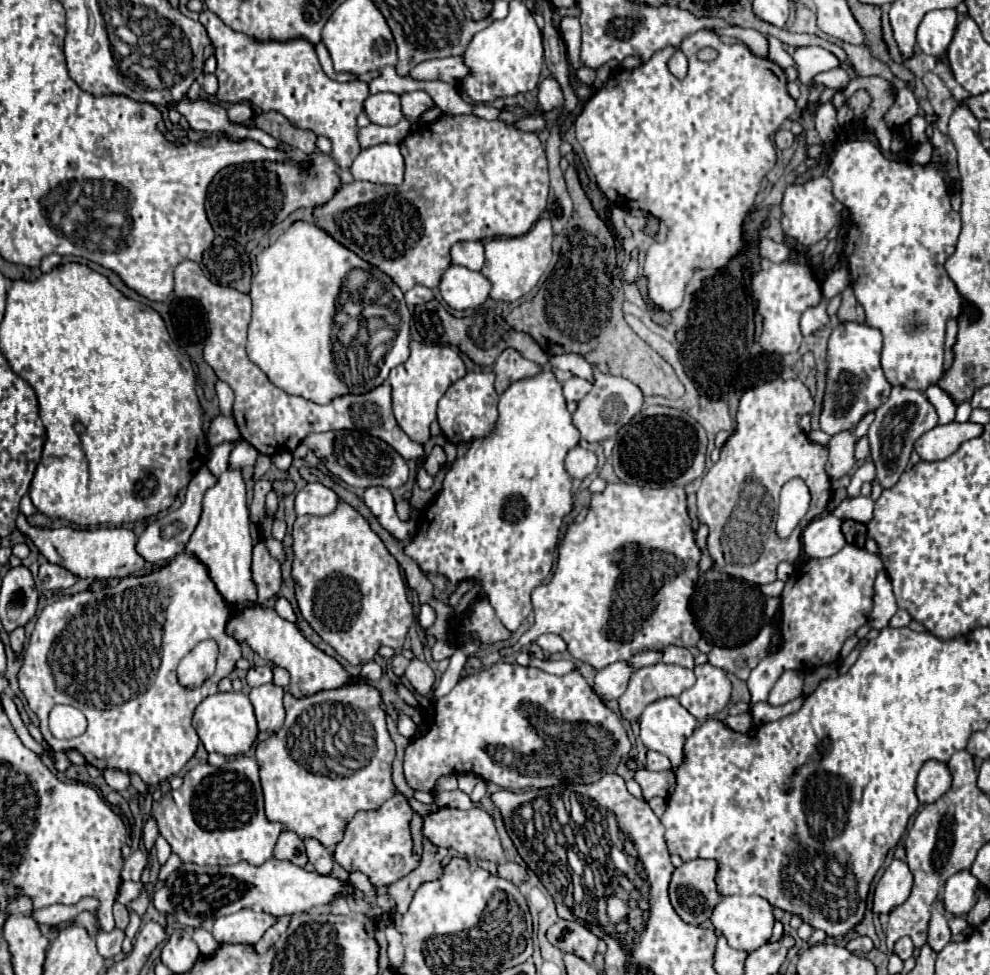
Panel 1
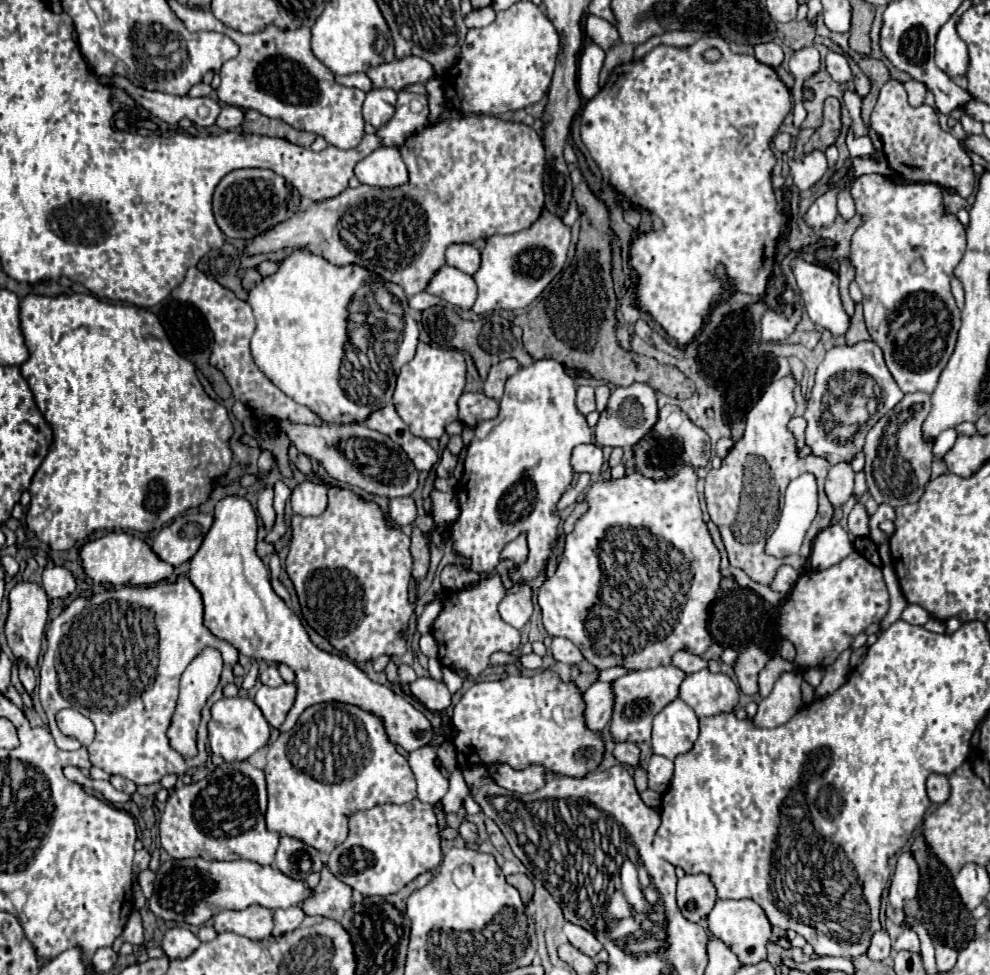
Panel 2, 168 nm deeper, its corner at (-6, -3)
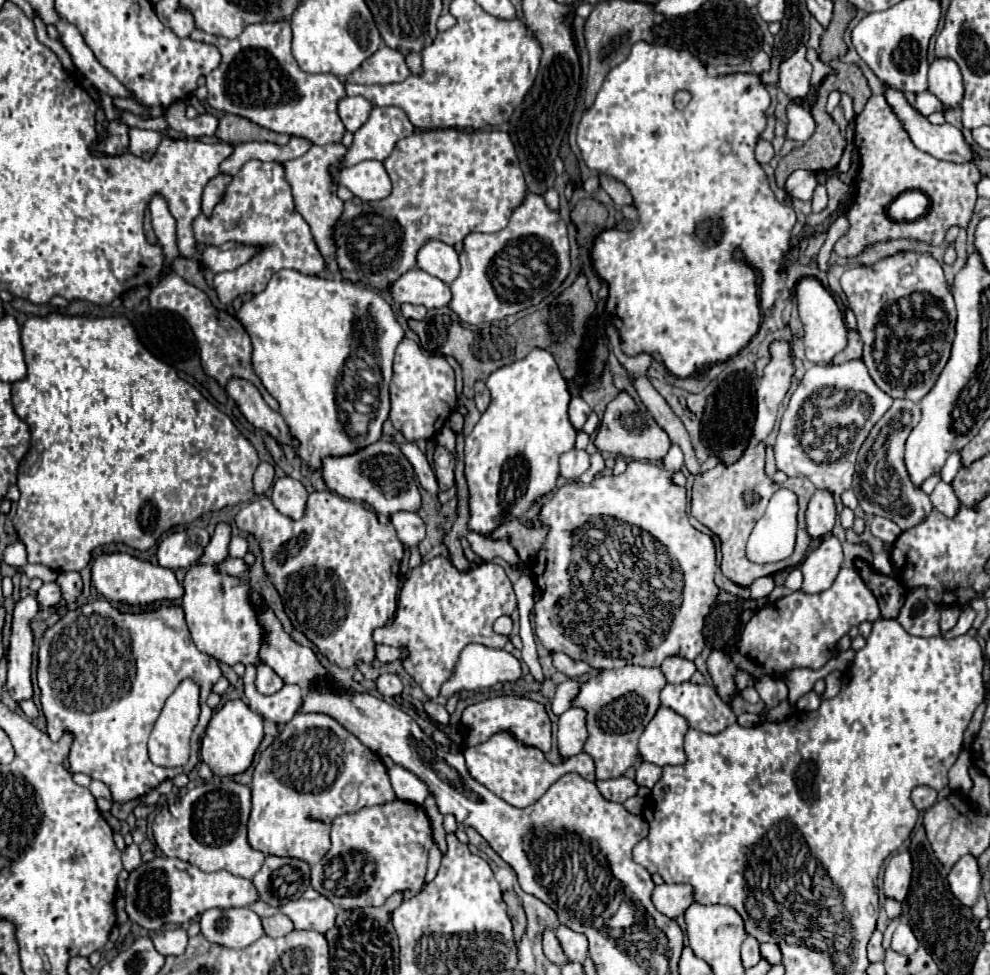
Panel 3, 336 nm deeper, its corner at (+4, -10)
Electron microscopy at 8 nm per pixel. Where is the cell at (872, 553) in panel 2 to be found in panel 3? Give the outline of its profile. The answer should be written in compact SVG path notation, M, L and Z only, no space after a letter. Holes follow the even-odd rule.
M856 559L854 561L854 567L858 569L858 573L864 579L864 583L870 587L870 591L874 593L874 597L878 599L882 617L884 619L898 617L898 611L900 611L900 607L904 603L904 587L902 587L902 583L896 581L894 577L888 577L888 575L878 573L866 561Z

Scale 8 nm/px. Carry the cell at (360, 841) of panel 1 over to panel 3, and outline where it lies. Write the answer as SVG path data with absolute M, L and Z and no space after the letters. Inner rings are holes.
M396 799L394 803L364 807L352 815L340 815L334 819L332 847L316 865L312 865L312 887L320 895L326 895L334 905L344 909L378 907L384 905L386 899L396 891L418 893L422 889L428 867L428 853L432 847L434 839L430 819L420 805Z

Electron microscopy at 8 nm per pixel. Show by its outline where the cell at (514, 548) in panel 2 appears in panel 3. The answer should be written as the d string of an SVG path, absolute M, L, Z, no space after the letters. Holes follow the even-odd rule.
M434 557L410 571L398 599L394 619L374 631L374 641L392 647L408 647L410 657L404 659L404 669L416 679L424 693L438 697L440 685L446 683L462 649L468 643L480 643L492 649L504 649L508 637L492 631L492 623L500 615L512 615L518 607L512 583L504 569L496 563L480 563L470 571L456 571L446 557Z

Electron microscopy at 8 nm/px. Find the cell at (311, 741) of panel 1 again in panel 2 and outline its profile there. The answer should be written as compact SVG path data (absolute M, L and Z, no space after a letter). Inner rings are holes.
M328 702L328 704L316 704L312 708L306 708L296 726L288 732L282 732L276 742L270 744L270 750L268 750L268 764L264 768L264 774L266 774L266 784L268 784L268 810L266 810L266 826L268 830L272 832L278 832L280 836L292 836L296 840L302 840L304 844L320 850L322 854L330 854L338 844L342 844L348 836L348 816L358 812L358 810L364 810L364 808L374 808L376 804L406 804L406 802L412 802L416 798L416 780L412 776L412 770L406 762L404 756L400 756L396 752L396 746L388 740L386 732L384 732L384 726L382 726L382 720L370 712L364 712L360 710L358 706L348 706L348 704L340 704L340 702Z

